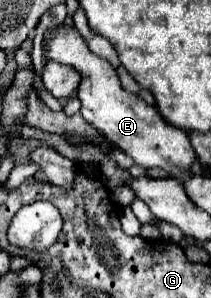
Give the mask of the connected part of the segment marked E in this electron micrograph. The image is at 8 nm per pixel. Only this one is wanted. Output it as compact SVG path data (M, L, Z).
M61 25L55 31L57 35L53 37L53 41L47 43L47 59L67 63L83 75L79 83L79 91L77 91L83 119L89 125L93 125L97 131L101 131L111 145L125 151L137 165L145 169L151 169L151 167L165 169L179 183L185 183L185 179L191 179L193 175L191 165L195 161L195 151L191 147L187 131L165 123L155 107L147 105L137 95L127 93L119 85L119 77L115 69L107 61L99 59L97 55L89 51L87 43L77 33L77 29L67 29Z

